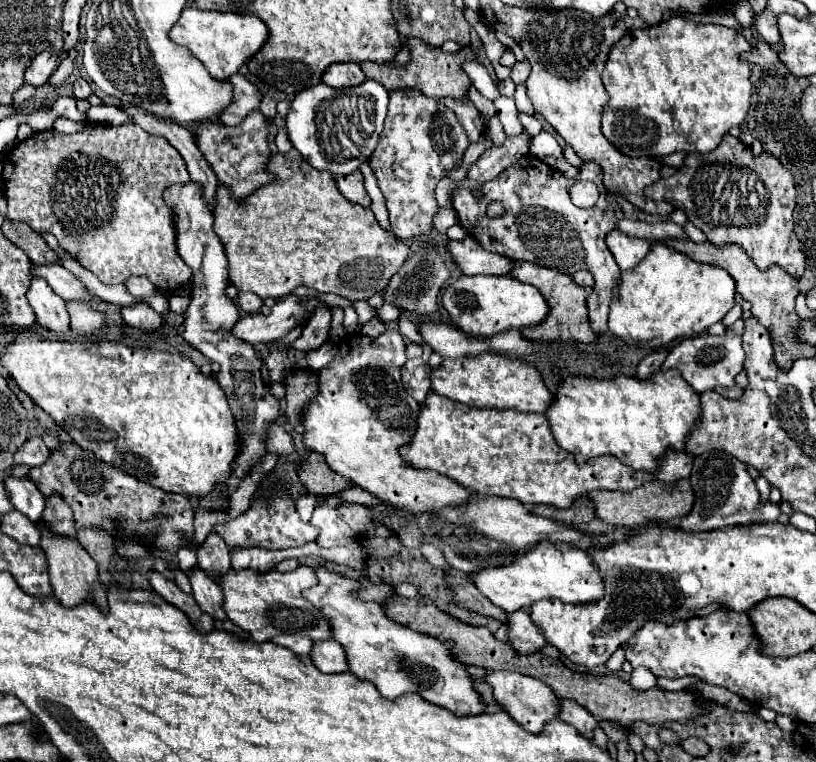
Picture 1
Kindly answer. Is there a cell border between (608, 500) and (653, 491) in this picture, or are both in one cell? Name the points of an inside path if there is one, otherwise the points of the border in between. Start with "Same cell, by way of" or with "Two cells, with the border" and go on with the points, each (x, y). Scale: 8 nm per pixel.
Same cell, by way of (631, 501)

